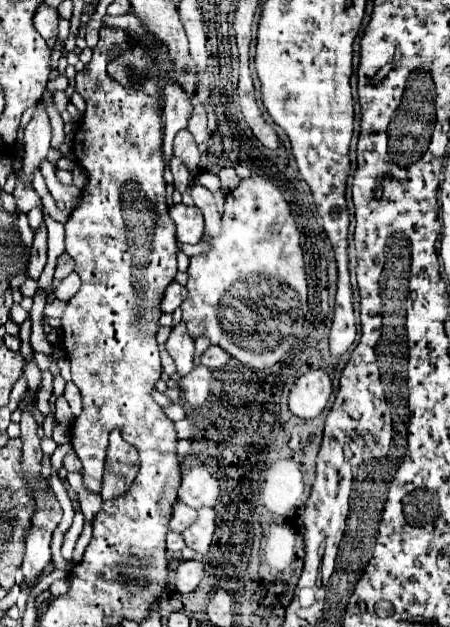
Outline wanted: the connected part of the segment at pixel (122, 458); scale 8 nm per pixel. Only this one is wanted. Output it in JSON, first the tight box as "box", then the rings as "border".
{"box":[102,430,140,500],"border":[[[118,430],[110,434],[110,444],[106,450],[106,468],[104,468],[104,484],[102,484],[102,498],[112,500],[122,496],[136,478],[140,468],[138,452],[134,446],[126,444]]]}

